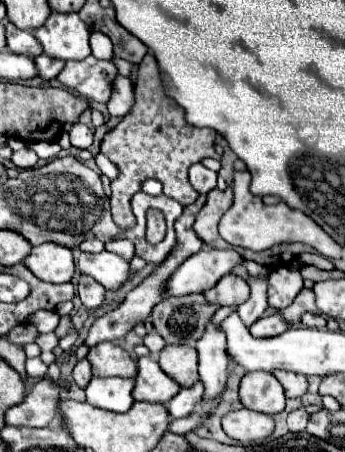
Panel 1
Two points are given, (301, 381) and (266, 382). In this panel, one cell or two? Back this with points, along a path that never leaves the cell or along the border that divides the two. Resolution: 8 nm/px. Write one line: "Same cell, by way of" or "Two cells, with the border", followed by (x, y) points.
Two cells, with the border (273, 373), (273, 376), (275, 376), (275, 378), (279, 380), (281, 386), (284, 388), (286, 399)

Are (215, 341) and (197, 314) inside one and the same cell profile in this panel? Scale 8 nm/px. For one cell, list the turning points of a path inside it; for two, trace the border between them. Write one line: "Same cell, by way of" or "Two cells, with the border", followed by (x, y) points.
Two cells, with the border (195, 347), (197, 340), (200, 340), (203, 337), (208, 321), (211, 321)

